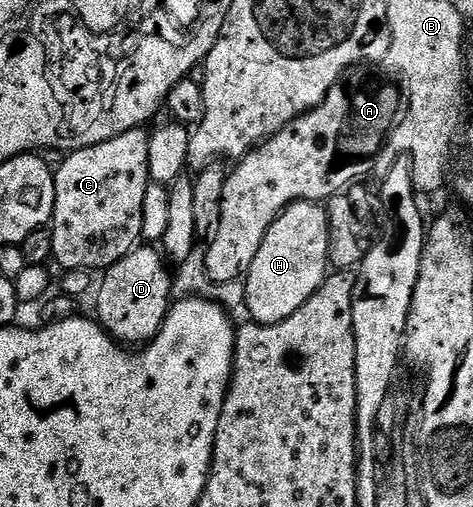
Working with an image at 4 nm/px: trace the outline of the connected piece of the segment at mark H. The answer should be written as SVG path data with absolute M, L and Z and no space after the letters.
M297 201L289 205L266 228L266 234L259 241L252 263L244 274L246 282L245 312L250 312L254 316L251 318L259 325L275 325L284 319L288 319L288 315L300 311L300 307L304 307L304 303L308 303L308 299L312 299L314 292L326 280L328 256L329 218L327 210L316 201Z

